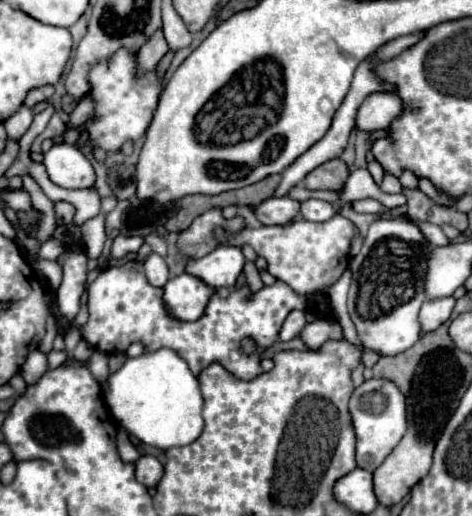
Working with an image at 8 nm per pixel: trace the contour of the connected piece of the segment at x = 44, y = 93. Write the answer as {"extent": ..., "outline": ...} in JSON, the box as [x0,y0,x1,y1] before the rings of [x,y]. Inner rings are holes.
{"extent":[24,86,54,108],"outline":[[[42,86],[42,88],[30,90],[28,96],[26,96],[26,100],[24,100],[24,104],[26,104],[28,108],[34,108],[38,102],[48,100],[52,94],[54,94],[54,86]]]}

